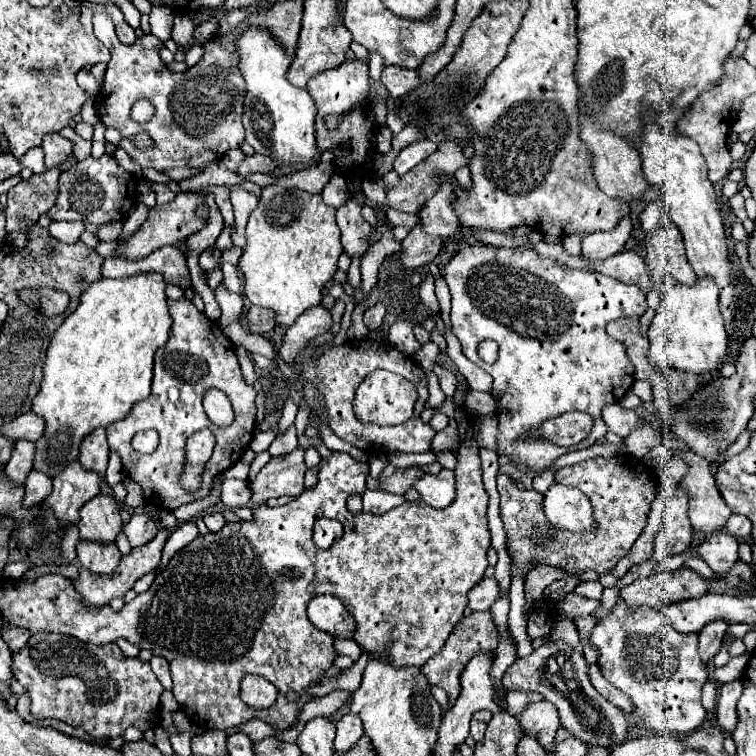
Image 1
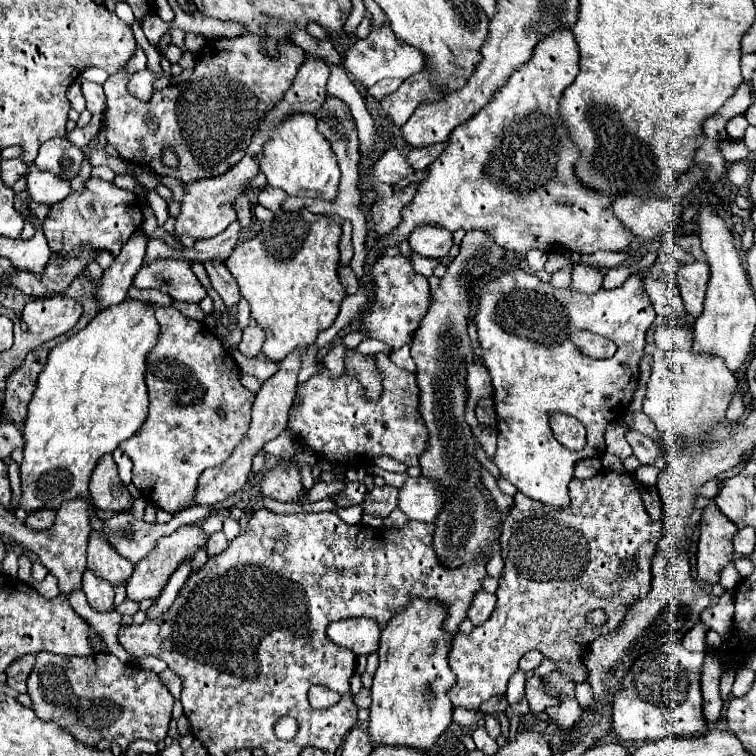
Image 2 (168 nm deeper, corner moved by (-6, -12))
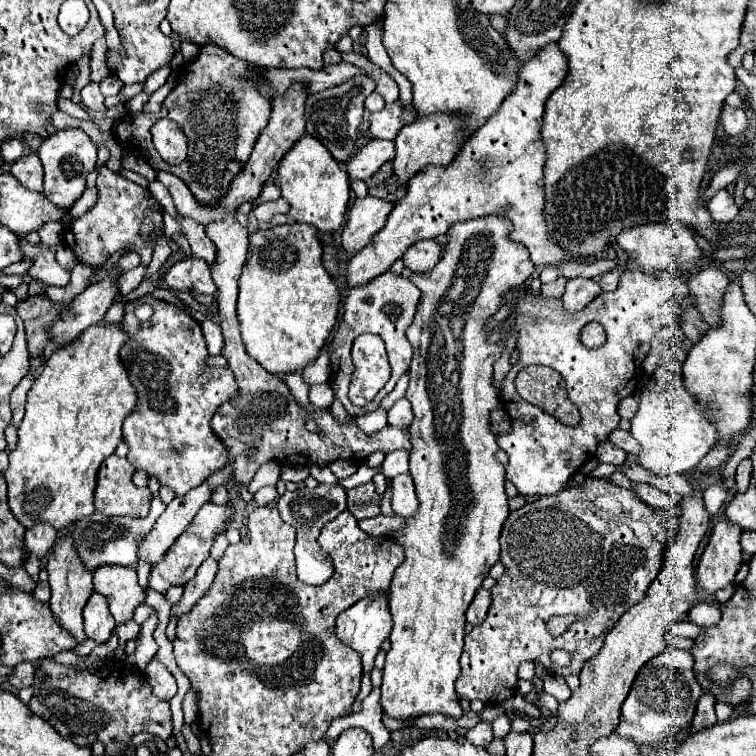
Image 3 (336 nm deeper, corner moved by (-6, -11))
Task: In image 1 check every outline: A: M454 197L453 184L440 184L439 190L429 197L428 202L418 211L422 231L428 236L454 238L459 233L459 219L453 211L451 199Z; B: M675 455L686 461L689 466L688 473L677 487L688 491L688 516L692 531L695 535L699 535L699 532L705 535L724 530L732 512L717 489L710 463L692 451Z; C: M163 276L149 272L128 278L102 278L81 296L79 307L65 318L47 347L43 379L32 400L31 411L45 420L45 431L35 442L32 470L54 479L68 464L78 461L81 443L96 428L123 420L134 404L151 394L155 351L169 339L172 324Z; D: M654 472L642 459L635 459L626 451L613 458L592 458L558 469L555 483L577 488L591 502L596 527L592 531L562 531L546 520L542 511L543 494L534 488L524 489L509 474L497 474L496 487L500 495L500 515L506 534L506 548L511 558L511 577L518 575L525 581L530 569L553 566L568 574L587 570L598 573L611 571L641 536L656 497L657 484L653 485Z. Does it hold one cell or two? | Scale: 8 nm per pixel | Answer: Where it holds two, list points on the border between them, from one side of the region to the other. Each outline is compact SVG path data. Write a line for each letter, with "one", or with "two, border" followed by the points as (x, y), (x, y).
A: one
B: one
C: one
D: one

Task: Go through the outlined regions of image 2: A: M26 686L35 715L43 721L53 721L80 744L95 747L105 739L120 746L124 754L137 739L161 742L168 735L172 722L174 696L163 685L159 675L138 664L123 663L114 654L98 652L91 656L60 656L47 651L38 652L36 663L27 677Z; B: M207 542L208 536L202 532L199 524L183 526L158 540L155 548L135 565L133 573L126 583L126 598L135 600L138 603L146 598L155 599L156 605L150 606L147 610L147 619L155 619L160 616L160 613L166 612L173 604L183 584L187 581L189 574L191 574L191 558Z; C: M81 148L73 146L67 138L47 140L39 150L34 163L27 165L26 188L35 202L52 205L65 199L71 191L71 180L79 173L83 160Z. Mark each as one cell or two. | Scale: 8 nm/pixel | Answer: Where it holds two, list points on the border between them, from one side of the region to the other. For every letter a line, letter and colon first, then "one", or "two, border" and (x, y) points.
A: one
B: two, border (190, 558), (183, 559), (177, 565), (156, 599)
C: two, border (34, 162), (40, 169), (71, 179)

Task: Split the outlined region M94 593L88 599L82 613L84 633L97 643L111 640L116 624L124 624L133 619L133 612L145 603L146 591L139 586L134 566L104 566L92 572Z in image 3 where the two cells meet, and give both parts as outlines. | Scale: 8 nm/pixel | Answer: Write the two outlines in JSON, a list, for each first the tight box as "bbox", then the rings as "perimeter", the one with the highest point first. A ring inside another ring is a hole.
[{"bbox":[92,566,146,624],"perimeter":[[[104,566],[92,572],[94,592],[107,600],[116,624],[133,619],[133,612],[145,603],[146,591],[139,586],[134,566]]]},{"bbox":[82,593,116,644],"perimeter":[[[92,593],[82,615],[85,636],[101,644],[111,640],[116,622],[108,611],[108,603],[103,595]]]}]

